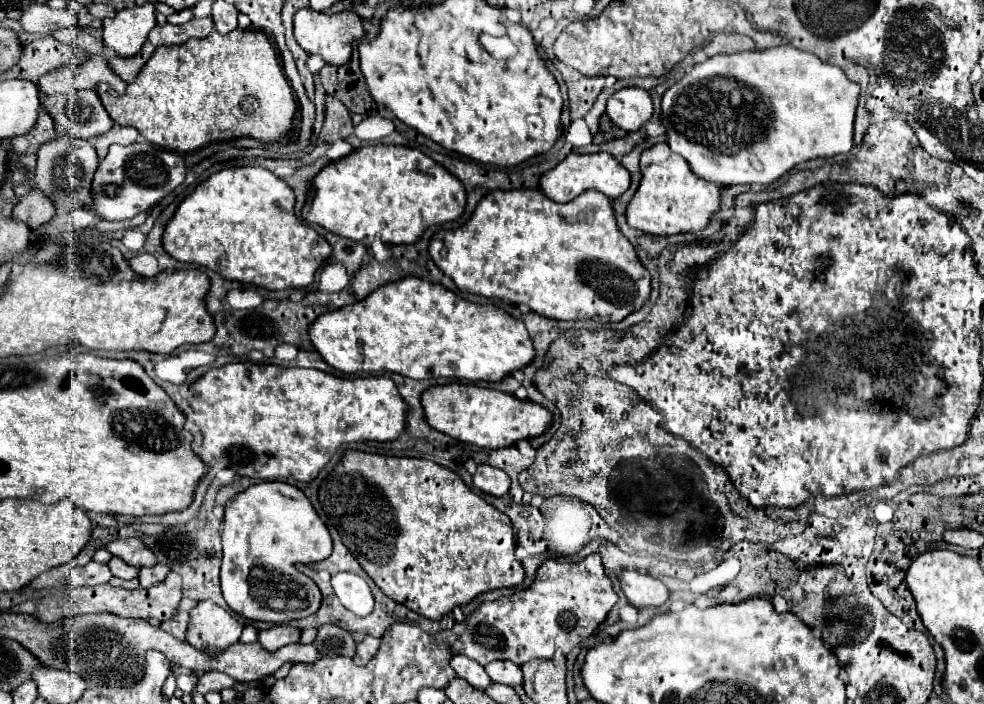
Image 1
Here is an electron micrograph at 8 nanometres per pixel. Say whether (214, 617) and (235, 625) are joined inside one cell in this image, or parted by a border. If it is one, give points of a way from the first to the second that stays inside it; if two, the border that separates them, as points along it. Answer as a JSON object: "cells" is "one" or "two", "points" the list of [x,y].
{"cells":"one","points":[[225,621]]}

